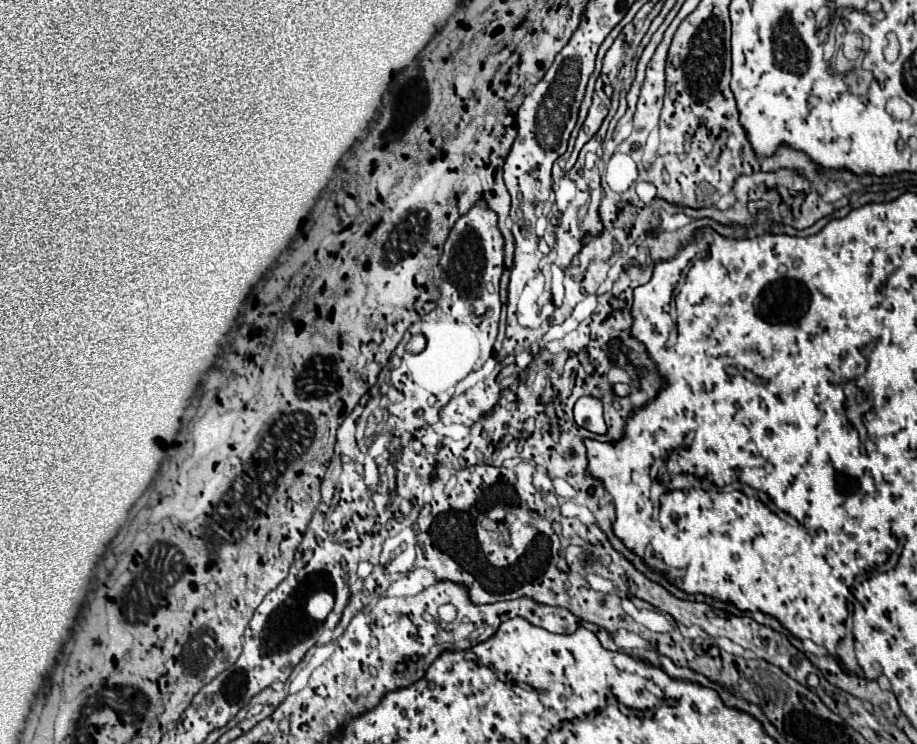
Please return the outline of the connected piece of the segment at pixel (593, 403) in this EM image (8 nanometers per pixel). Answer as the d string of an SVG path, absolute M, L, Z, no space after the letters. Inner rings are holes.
M599 398L593 400L577 400L573 406L573 418L579 428L585 428L593 434L607 434L607 426L603 417L603 404Z

